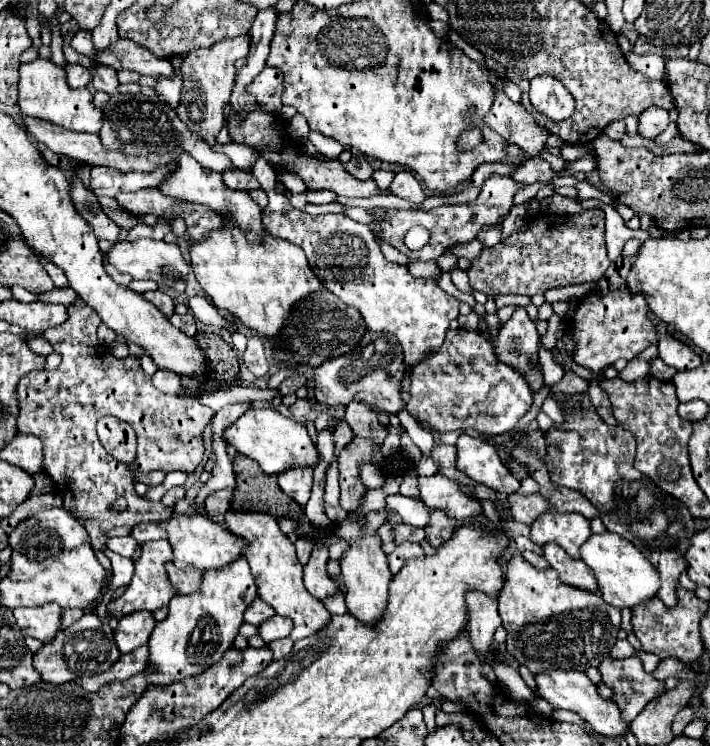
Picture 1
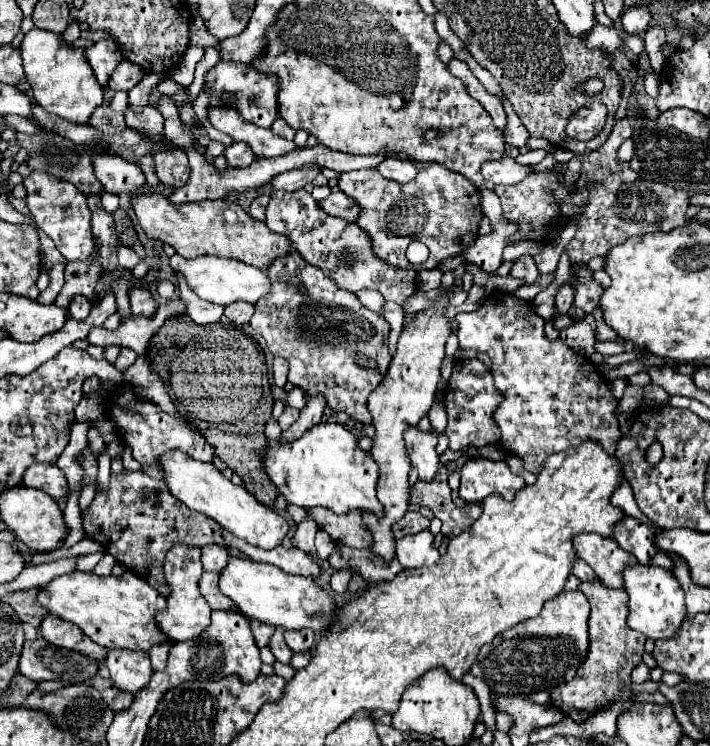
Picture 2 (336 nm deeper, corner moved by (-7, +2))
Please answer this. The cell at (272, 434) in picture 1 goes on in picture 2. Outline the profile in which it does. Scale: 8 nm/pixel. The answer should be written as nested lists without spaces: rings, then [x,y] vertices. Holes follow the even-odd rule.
[[[315,424],[297,440],[271,442],[263,450],[263,466],[289,504],[301,508],[325,506],[337,514],[345,514],[353,508],[369,510],[377,516],[383,514],[383,506],[375,496],[379,478],[377,464],[369,454],[357,448],[355,432],[347,430],[343,424]]]

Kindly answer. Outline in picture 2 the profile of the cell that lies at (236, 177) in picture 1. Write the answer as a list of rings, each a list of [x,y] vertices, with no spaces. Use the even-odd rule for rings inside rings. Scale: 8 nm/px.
[[[305,166],[305,170],[289,170],[285,174],[277,174],[267,186],[271,190],[283,190],[283,192],[293,192],[301,190],[305,184],[313,182],[313,178],[319,174],[319,168],[315,166]]]

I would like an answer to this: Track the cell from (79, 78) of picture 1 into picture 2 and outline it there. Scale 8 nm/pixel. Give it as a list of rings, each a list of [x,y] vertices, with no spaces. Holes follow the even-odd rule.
[[[125,60],[109,76],[107,88],[111,88],[111,90],[131,90],[141,80],[141,76],[143,76],[141,66]]]

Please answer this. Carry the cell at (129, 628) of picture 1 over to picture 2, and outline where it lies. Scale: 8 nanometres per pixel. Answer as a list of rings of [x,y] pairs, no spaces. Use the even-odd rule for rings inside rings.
[[[109,650],[105,664],[113,682],[131,694],[147,686],[153,672],[149,654],[141,650]]]

